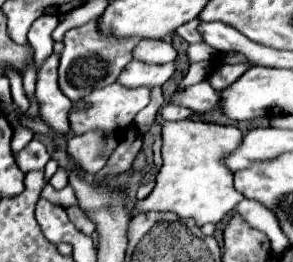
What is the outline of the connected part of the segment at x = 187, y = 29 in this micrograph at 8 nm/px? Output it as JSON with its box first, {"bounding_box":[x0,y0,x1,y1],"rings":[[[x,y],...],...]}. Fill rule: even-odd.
{"bounding_box":[176,18,202,44],"rings":[[[194,18],[192,22],[188,22],[188,24],[182,24],[182,28],[178,28],[176,30],[176,34],[178,36],[182,36],[186,42],[190,42],[190,44],[194,44],[194,42],[202,42],[202,38],[198,36],[198,30],[196,30],[196,26],[198,26],[198,18]]]}

